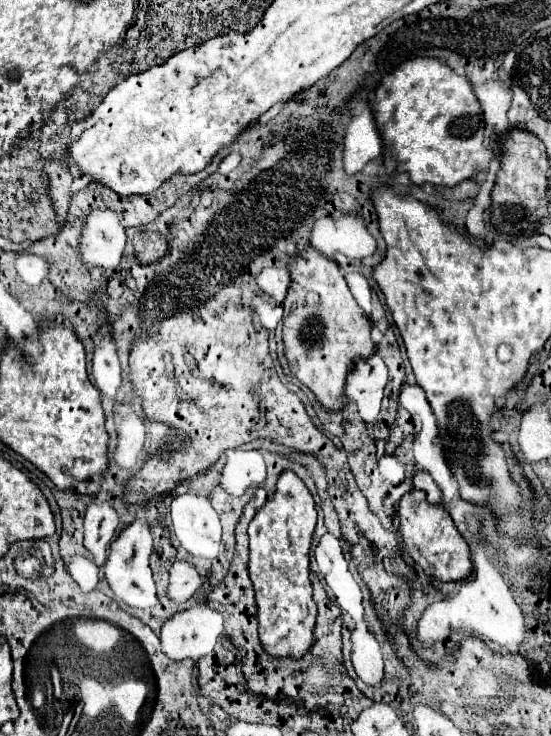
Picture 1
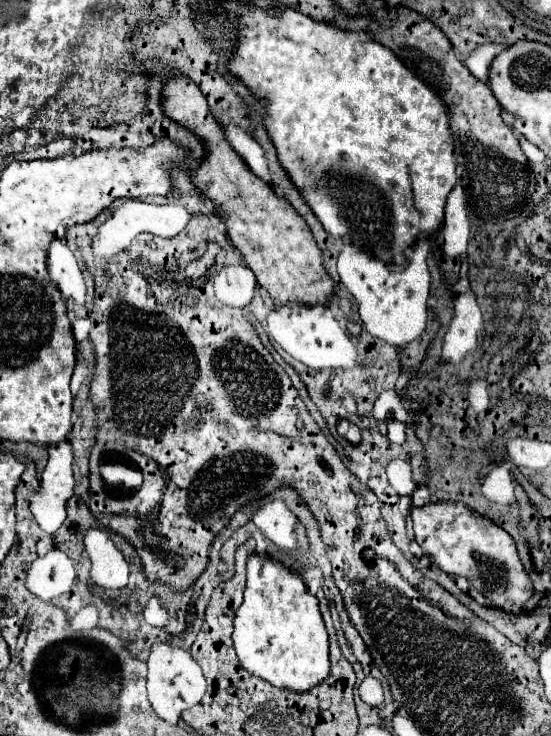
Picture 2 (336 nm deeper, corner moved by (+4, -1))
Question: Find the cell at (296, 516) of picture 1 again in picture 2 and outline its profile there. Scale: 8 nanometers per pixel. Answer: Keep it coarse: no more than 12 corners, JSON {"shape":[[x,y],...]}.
{"shape":[[248,555],[240,665],[306,691],[330,675],[302,573]]}

